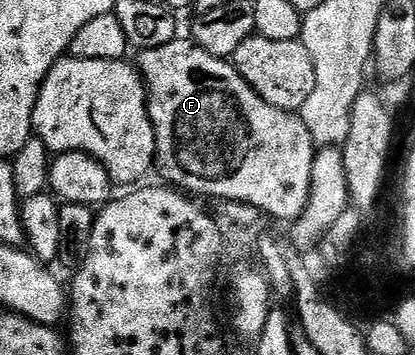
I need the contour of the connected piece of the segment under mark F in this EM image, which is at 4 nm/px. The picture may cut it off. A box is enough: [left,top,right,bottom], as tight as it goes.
[139,36,315,224]

